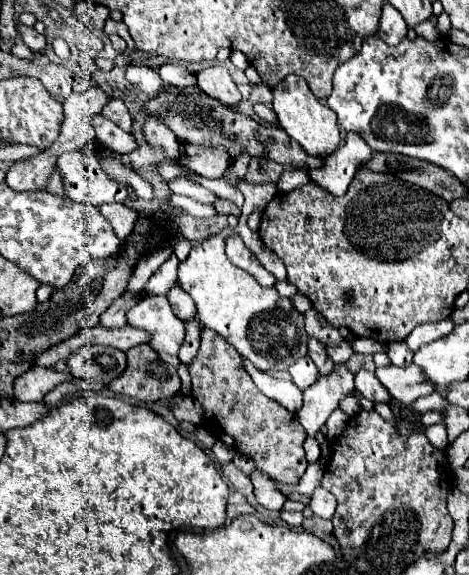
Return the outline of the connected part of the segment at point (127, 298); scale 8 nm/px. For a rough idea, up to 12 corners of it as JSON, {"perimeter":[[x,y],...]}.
{"perimeter":[[125,292],[101,314],[105,328],[127,324],[127,310],[135,306],[139,294]]}

